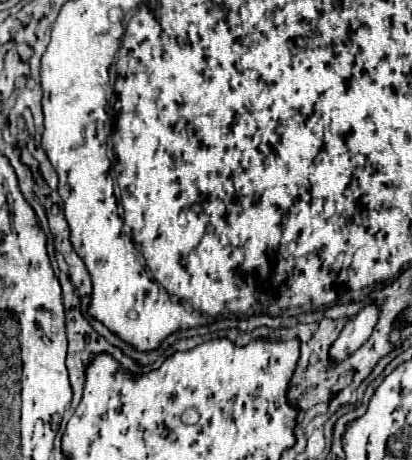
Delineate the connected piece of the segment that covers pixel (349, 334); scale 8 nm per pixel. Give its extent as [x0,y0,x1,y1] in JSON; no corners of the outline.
[331,306,377,364]

